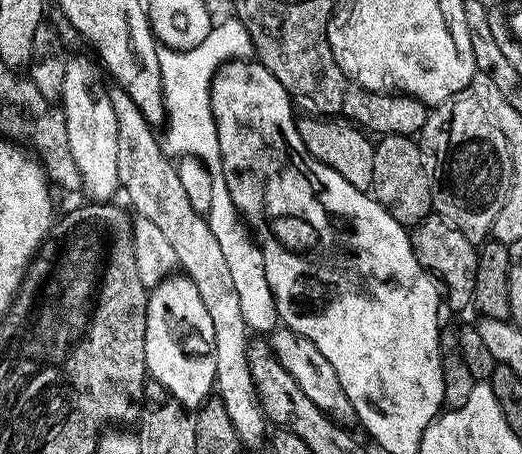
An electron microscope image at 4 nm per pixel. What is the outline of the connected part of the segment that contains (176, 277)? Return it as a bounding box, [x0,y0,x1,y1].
[146,272,215,410]

